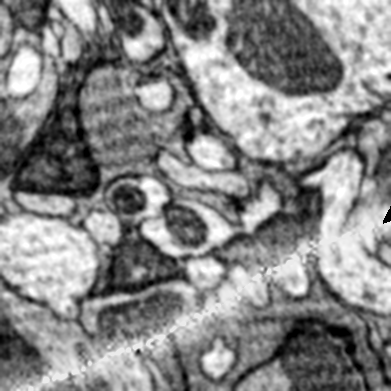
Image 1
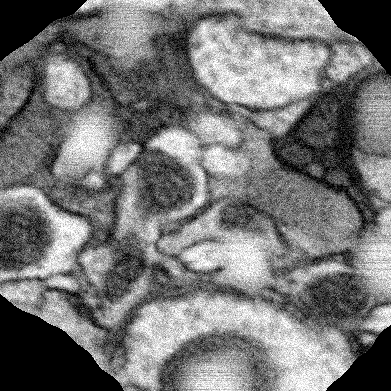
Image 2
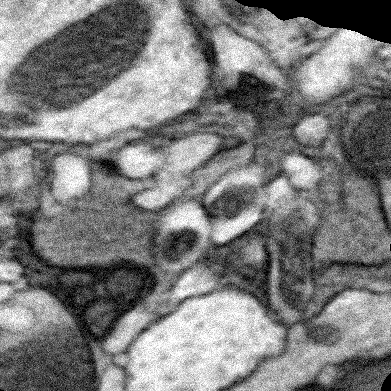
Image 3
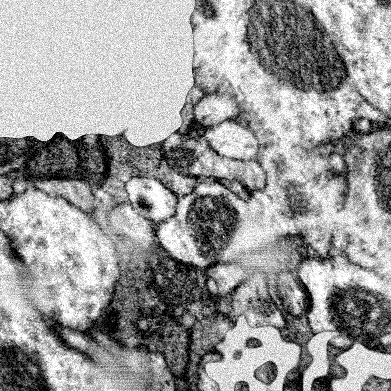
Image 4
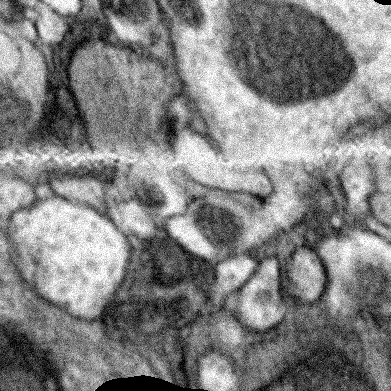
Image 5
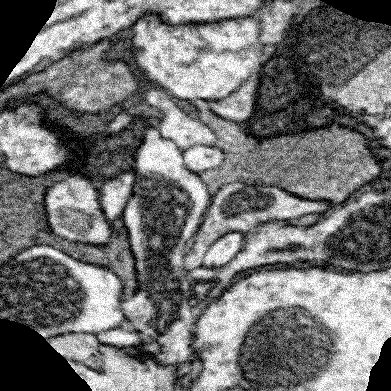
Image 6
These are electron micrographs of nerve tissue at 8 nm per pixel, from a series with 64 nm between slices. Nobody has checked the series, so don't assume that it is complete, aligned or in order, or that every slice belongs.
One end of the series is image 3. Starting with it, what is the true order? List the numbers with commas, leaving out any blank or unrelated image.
3, 1, 5, 4, 2, 6

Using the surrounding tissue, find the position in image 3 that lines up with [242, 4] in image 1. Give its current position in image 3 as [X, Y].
[24, 86]

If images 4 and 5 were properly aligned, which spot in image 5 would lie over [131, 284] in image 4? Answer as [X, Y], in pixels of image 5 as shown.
[141, 276]

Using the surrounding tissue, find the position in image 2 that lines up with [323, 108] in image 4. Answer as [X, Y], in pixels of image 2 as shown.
[155, 348]

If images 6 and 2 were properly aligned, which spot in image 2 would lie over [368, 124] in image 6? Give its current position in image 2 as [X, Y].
[372, 207]

